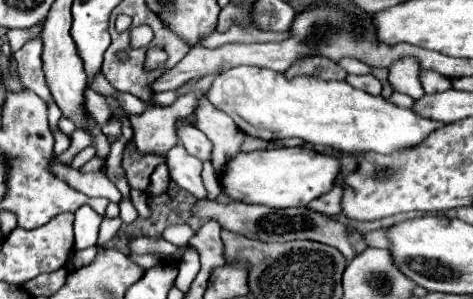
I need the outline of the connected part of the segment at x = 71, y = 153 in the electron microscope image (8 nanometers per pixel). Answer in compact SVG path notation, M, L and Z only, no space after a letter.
M76 129L71 136L70 147L61 155L58 156L58 160L66 165L70 164L74 156L87 146L93 145L94 138L84 129Z

